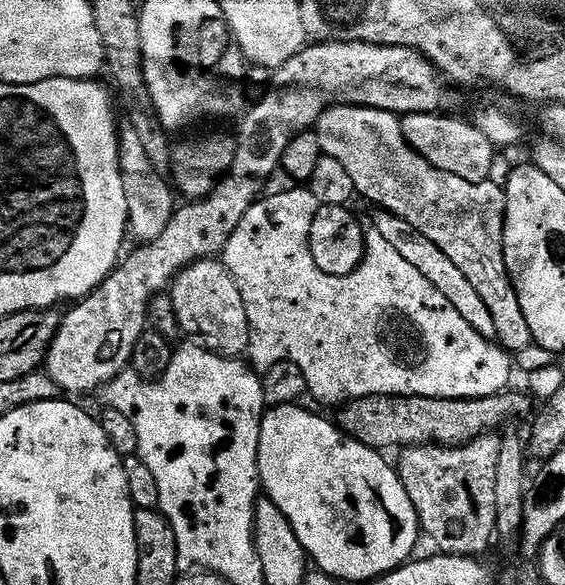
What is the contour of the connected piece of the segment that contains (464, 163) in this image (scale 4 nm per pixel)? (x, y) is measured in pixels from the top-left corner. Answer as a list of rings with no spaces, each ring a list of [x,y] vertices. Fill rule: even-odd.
[[[406,113],[401,117],[401,126],[409,146],[423,155],[427,163],[439,167],[439,171],[459,175],[459,179],[467,179],[471,183],[489,180],[495,146],[468,120],[460,121],[457,115]]]

